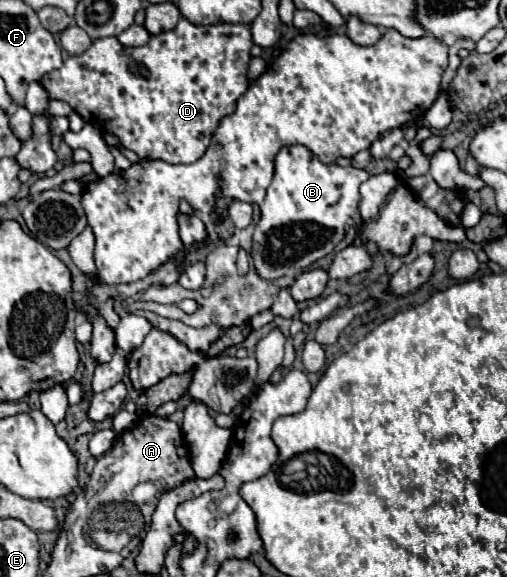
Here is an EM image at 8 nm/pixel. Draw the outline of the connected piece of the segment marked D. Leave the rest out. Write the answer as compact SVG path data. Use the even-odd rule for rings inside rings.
M181 17L175 29L153 35L143 47L125 49L115 37L97 39L85 53L67 57L61 69L47 73L41 85L51 99L69 103L87 123L111 131L139 157L193 163L205 155L219 121L235 111L235 101L247 91L251 47L247 25L197 27Z

